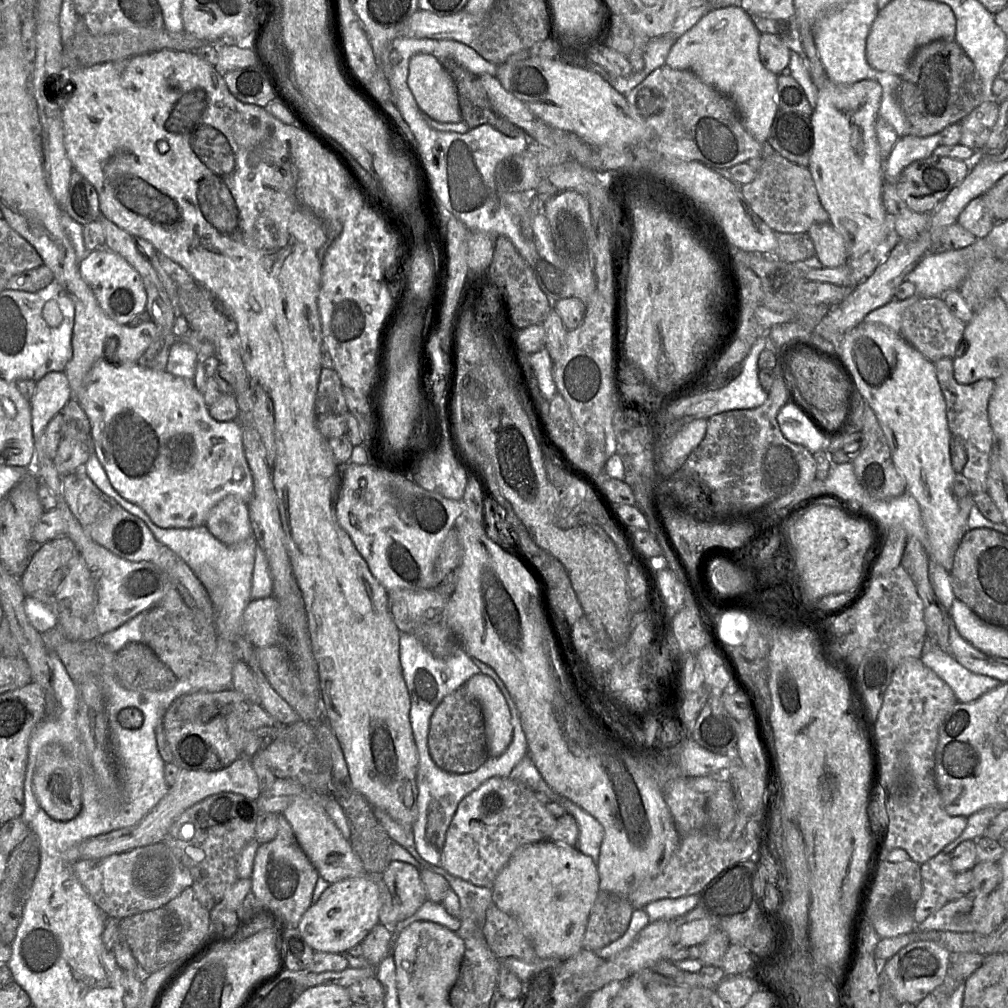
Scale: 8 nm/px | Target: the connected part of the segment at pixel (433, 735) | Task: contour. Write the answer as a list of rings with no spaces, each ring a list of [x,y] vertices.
[[[473,675],[463,687],[447,695],[433,712],[428,747],[433,761],[446,772],[471,773],[488,757],[499,757],[513,739],[511,712],[496,682],[488,675]]]

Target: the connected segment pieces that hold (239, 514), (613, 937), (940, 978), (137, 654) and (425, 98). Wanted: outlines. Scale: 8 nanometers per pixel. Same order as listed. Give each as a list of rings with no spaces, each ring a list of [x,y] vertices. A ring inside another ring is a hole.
[[[236,495],[218,502],[209,511],[204,526],[227,545],[243,542],[253,535],[247,502]]]
[[[600,891],[589,915],[583,949],[594,952],[619,939],[627,931],[635,909],[627,898]]]
[[[932,941],[914,942],[881,963],[881,976],[884,974],[889,979],[892,993],[899,1004],[917,1004],[944,982],[951,955],[946,948]]]
[[[139,642],[127,643],[115,653],[113,672],[116,681],[125,691],[139,694],[136,699],[141,699],[142,692],[166,691],[172,688],[178,680],[150,647]]]
[[[418,53],[410,60],[408,86],[420,108],[432,120],[457,123],[462,120],[456,85],[442,63],[433,55]]]

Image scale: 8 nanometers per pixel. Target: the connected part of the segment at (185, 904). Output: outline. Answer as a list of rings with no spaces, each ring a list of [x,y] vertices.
[[[192,887],[182,891],[164,906],[120,920],[124,935],[140,968],[151,974],[192,953],[209,936],[210,912],[198,901]]]

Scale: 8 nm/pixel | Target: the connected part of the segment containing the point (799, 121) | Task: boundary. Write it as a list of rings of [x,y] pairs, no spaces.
[[[779,109],[768,142],[787,160],[808,167],[813,150],[813,129],[809,117]]]

